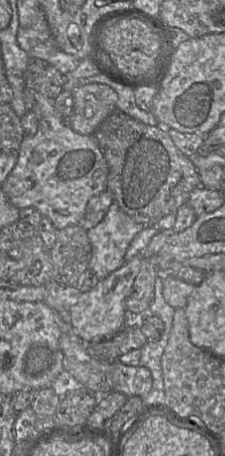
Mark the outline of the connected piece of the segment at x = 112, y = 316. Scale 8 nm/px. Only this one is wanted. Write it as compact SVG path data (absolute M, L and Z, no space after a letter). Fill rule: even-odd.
M137 255L125 262L122 267L99 280L92 290L81 293L78 302L70 308L68 321L71 323L75 334L85 343L113 334L123 328L130 319L133 319L127 312L125 300L140 271L142 260L143 256Z

